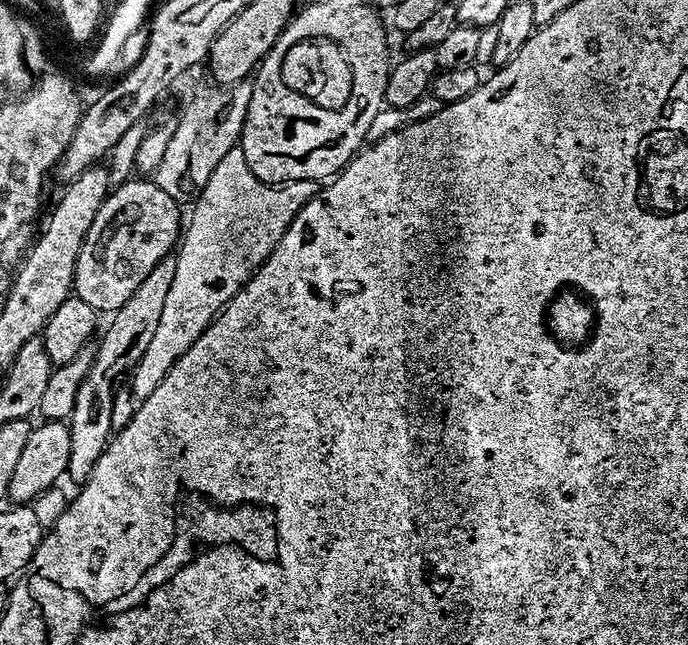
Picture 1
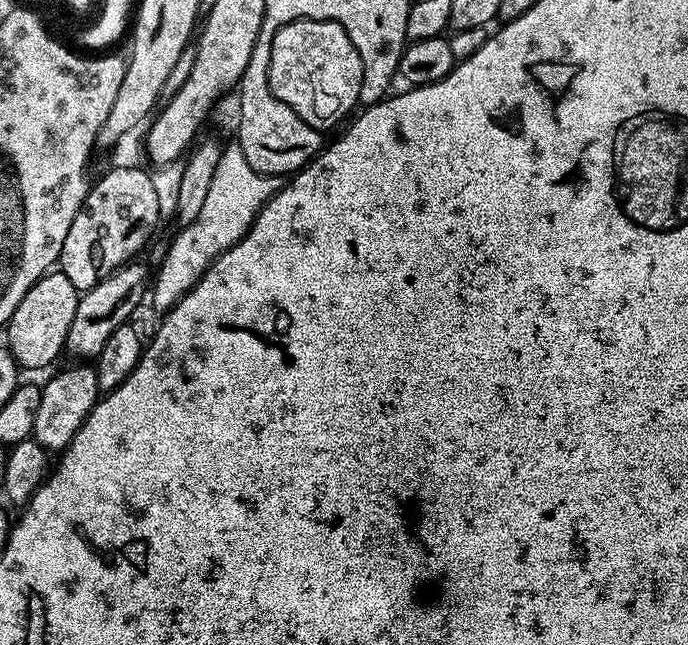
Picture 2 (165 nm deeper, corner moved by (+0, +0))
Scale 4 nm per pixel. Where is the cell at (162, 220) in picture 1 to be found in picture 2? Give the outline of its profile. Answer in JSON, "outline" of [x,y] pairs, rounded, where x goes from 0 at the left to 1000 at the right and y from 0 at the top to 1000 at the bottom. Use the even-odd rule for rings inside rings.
{"outline":[[[203,260],[160,262],[129,290],[122,318],[96,363],[96,375],[90,375],[86,420],[108,437],[112,453],[129,453],[142,437],[202,398],[198,395],[214,381],[231,341],[235,333],[219,271]]]}

